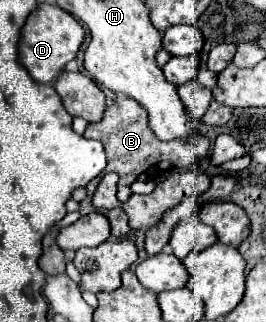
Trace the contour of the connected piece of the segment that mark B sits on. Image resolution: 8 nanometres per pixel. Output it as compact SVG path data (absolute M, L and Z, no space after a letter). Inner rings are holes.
M118 96L114 100L114 104L106 108L104 118L100 122L88 124L84 136L100 140L104 144L108 166L99 176L88 182L88 186L86 186L88 196L80 202L80 214L82 216L96 210L90 200L92 200L92 194L96 190L96 184L99 184L105 174L115 172L120 176L120 180L118 180L118 200L120 200L120 204L124 204L130 198L130 184L132 182L136 182L136 180L156 180L160 172L168 172L174 166L198 164L206 158L206 154L210 150L210 140L202 138L200 134L186 136L186 138L176 138L176 140L168 140L168 142L158 140L156 134L152 134L152 130L148 126L148 112L136 100L132 100L128 96ZM196 142L202 142L204 146L192 146Z

